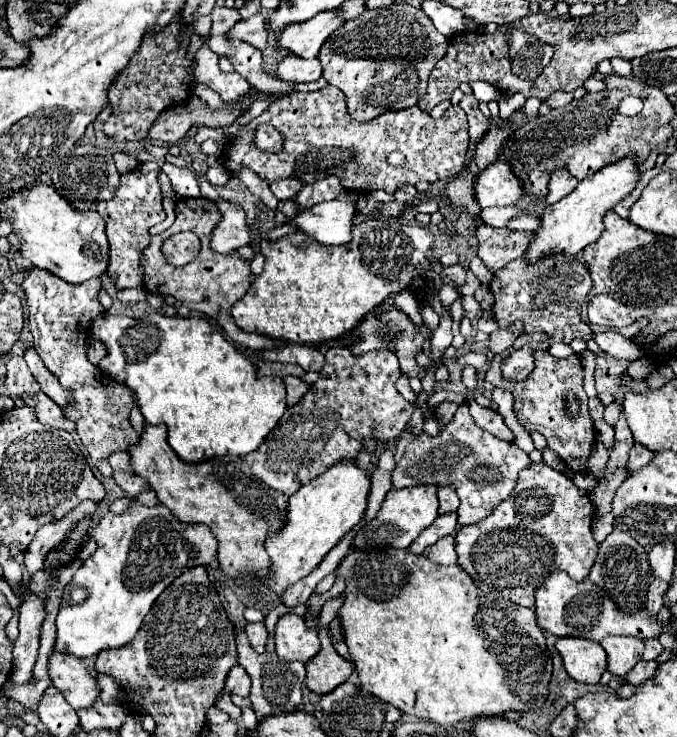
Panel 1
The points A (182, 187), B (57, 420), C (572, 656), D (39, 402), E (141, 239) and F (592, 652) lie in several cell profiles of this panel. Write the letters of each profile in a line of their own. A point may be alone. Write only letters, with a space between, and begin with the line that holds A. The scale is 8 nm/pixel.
A
B D
C F
E

